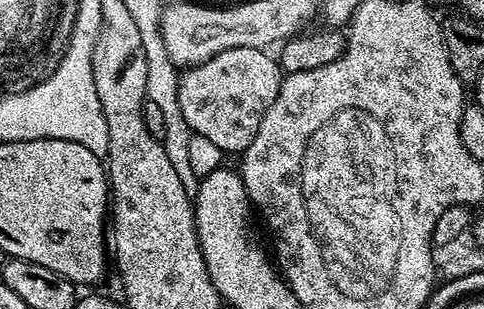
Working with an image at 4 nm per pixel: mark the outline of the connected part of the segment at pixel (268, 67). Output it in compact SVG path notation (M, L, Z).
M229 48L225 52L217 52L209 60L199 66L188 66L179 75L179 103L181 116L185 116L185 124L189 124L192 135L204 138L211 146L224 150L227 154L242 155L243 151L253 144L253 136L257 136L257 128L261 128L261 120L265 120L265 112L269 112L269 104L277 100L277 92L285 77L279 63L271 58L266 49Z

